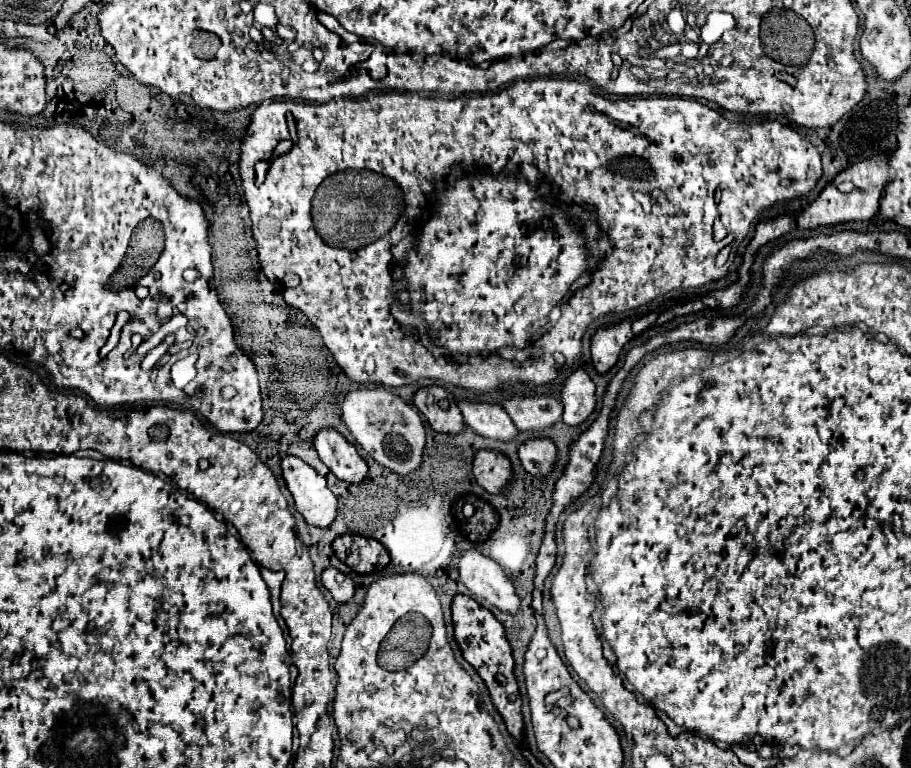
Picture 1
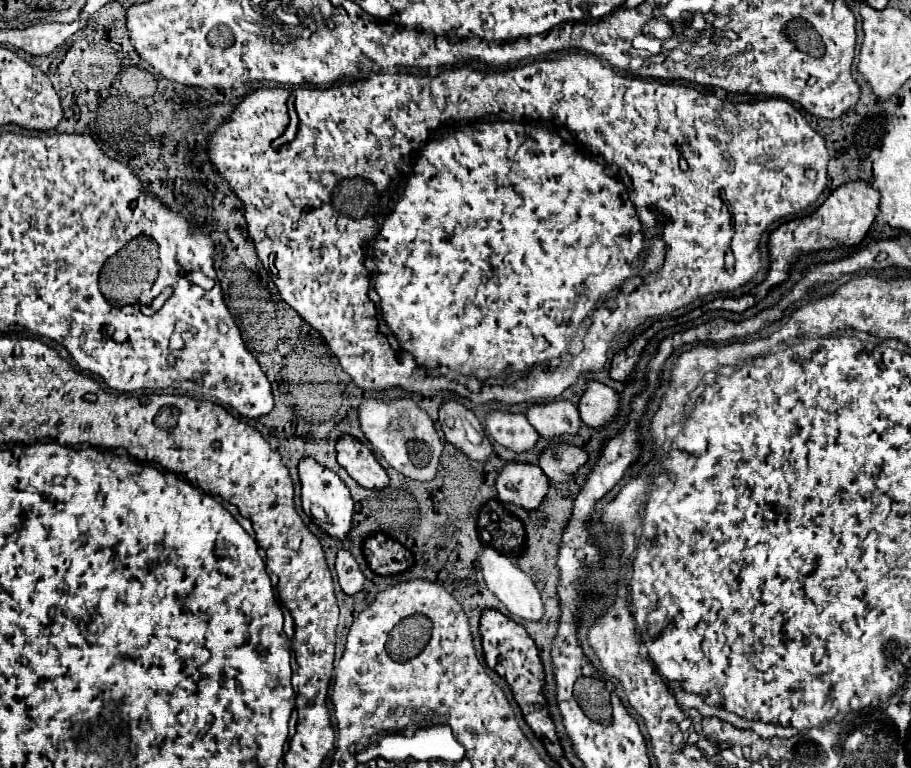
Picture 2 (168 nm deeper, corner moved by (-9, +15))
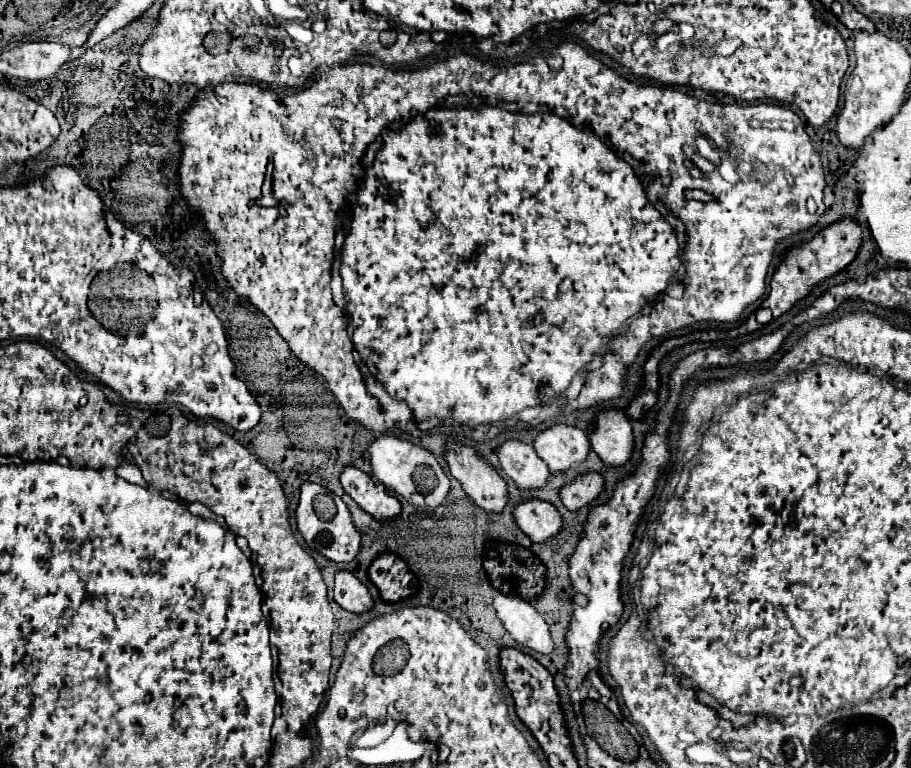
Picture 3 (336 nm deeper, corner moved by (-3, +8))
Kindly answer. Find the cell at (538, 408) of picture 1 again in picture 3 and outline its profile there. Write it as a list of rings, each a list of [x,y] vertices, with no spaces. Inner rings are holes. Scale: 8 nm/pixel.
[[[554,425],[538,433],[534,449],[552,473],[564,473],[568,467],[586,461],[590,451],[590,441],[586,433],[576,427]]]

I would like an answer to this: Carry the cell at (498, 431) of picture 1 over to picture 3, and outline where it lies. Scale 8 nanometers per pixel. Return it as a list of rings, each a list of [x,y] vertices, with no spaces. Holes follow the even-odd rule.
[[[506,441],[498,451],[498,459],[502,471],[516,481],[518,489],[542,489],[552,479],[546,463],[536,455],[534,447],[526,443]]]

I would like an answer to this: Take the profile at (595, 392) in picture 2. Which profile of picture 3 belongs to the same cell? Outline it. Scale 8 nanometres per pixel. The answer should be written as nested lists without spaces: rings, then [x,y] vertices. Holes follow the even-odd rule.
[[[604,411],[596,419],[596,429],[588,433],[592,449],[608,467],[620,467],[632,457],[632,427],[622,411]]]

